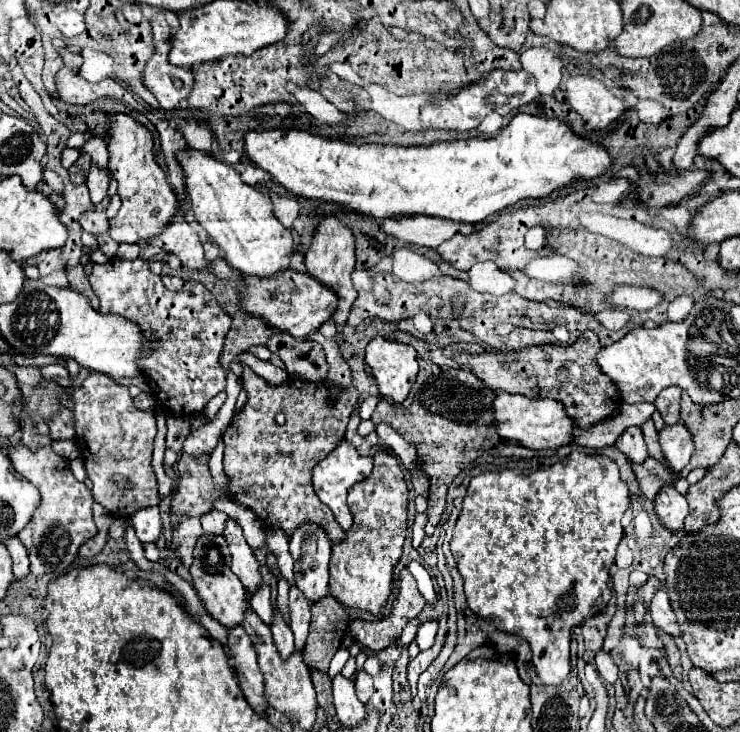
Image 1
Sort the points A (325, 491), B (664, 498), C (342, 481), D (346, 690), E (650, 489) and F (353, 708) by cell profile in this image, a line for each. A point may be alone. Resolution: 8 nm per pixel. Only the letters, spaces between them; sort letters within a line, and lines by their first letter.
A C
B
D F
E

